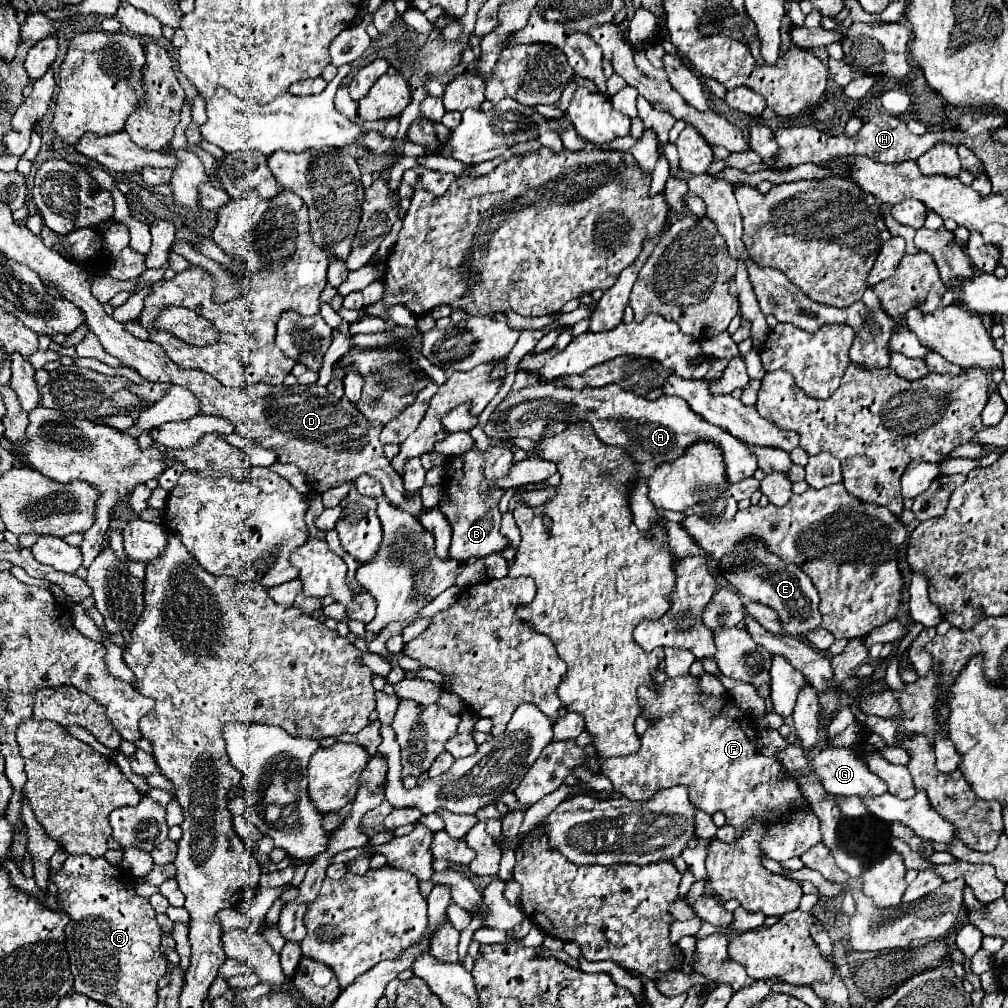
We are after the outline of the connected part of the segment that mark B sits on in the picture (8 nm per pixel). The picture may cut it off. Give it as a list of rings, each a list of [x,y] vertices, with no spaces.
[[[493,439],[491,447],[485,453],[479,453],[477,447],[471,451],[451,457],[445,465],[447,481],[445,481],[445,493],[439,503],[439,509],[445,513],[453,527],[453,539],[449,547],[449,557],[457,561],[467,561],[471,557],[485,557],[493,551],[499,551],[505,547],[507,539],[499,533],[501,525],[501,513],[497,509],[497,501],[503,493],[497,493],[495,489],[489,489],[489,481],[505,477],[509,473],[513,453],[511,447],[503,447],[501,441]]]

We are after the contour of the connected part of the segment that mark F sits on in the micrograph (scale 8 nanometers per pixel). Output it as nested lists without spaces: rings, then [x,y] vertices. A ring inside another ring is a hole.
[[[691,673],[683,677],[667,679],[665,683],[655,685],[655,689],[641,685],[637,691],[641,717],[647,721],[655,721],[641,737],[641,747],[637,753],[627,757],[611,757],[601,763],[601,773],[611,779],[613,789],[623,793],[623,797],[631,801],[645,801],[651,799],[657,791],[669,789],[675,785],[689,787],[689,799],[693,805],[703,809],[705,813],[713,815],[717,811],[723,811],[727,817],[727,823],[735,829],[743,829],[749,819],[765,825],[767,833],[761,841],[761,851],[769,859],[785,861],[791,857],[801,857],[801,853],[809,851],[813,845],[821,841],[819,821],[817,817],[805,809],[801,809],[801,791],[799,785],[785,777],[783,765],[777,757],[763,757],[757,749],[757,727],[755,723],[735,705],[733,697],[713,697],[709,693],[703,693],[699,689],[699,677],[693,677]]]

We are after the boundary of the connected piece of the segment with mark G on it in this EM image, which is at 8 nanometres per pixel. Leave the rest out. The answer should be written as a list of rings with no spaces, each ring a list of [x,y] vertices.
[[[825,747],[815,755],[815,773],[821,777],[825,789],[833,795],[879,795],[887,785],[857,757],[853,749]]]

